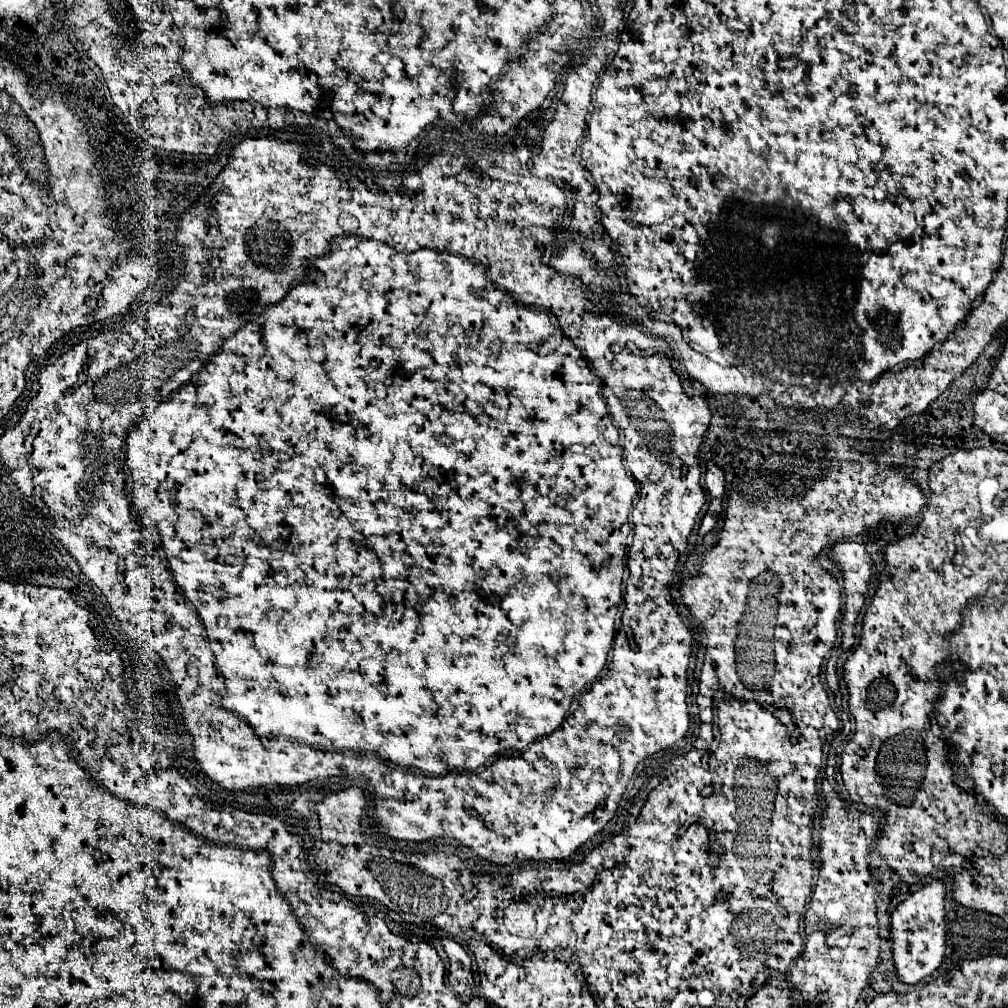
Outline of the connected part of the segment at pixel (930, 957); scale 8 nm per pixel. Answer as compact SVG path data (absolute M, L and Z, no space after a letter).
M933 880L917 892L911 892L891 914L891 942L897 974L907 984L917 984L931 976L943 962L947 950L947 922L945 922L945 882Z

